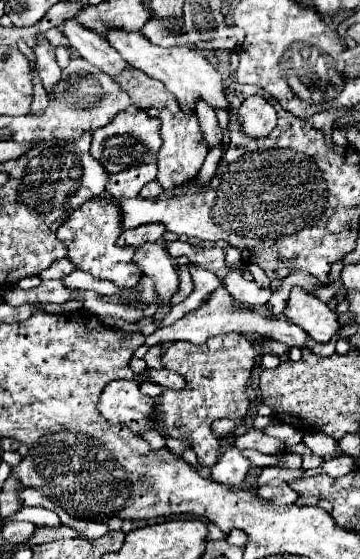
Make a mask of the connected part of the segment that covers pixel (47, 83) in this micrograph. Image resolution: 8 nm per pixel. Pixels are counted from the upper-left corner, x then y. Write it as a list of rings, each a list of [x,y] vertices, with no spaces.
[[[42,35],[36,37],[36,45],[32,47],[34,55],[36,55],[36,69],[40,73],[40,79],[44,83],[44,89],[50,93],[52,87],[60,81],[60,67],[54,59],[54,47],[50,45],[50,41]]]

